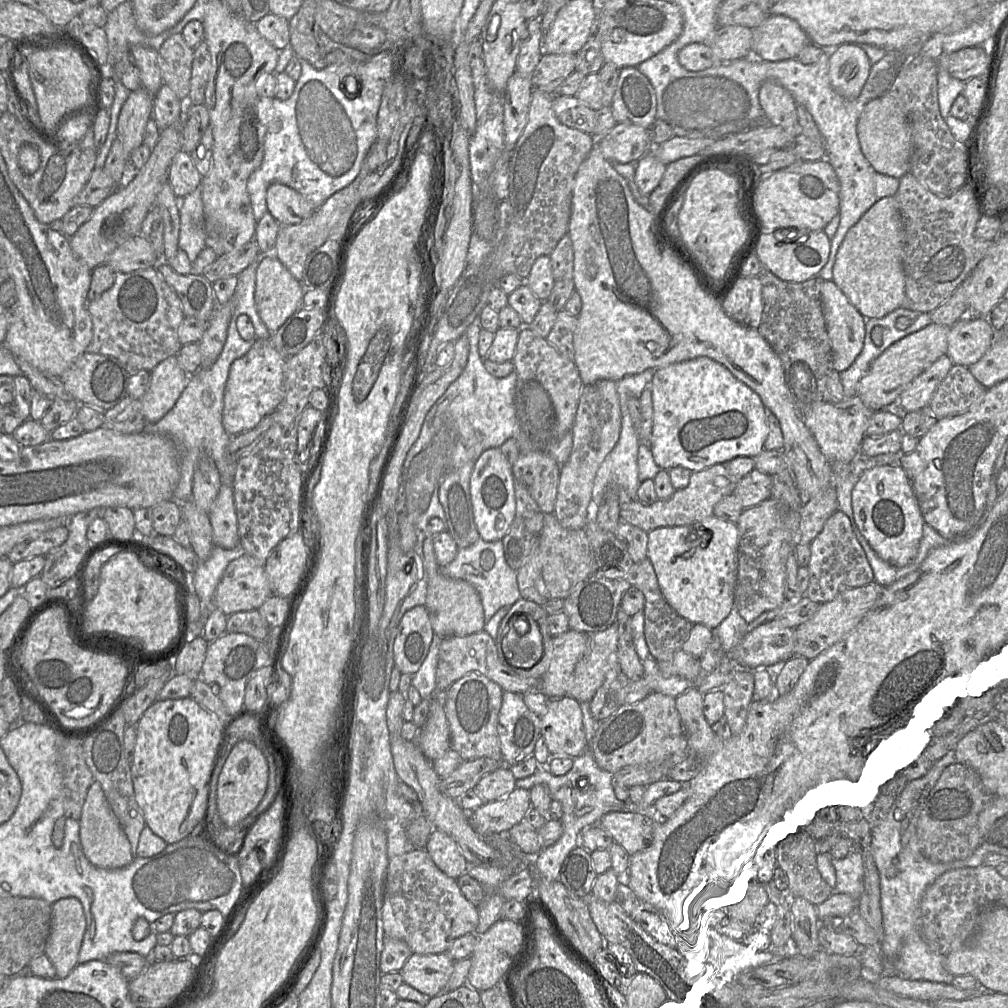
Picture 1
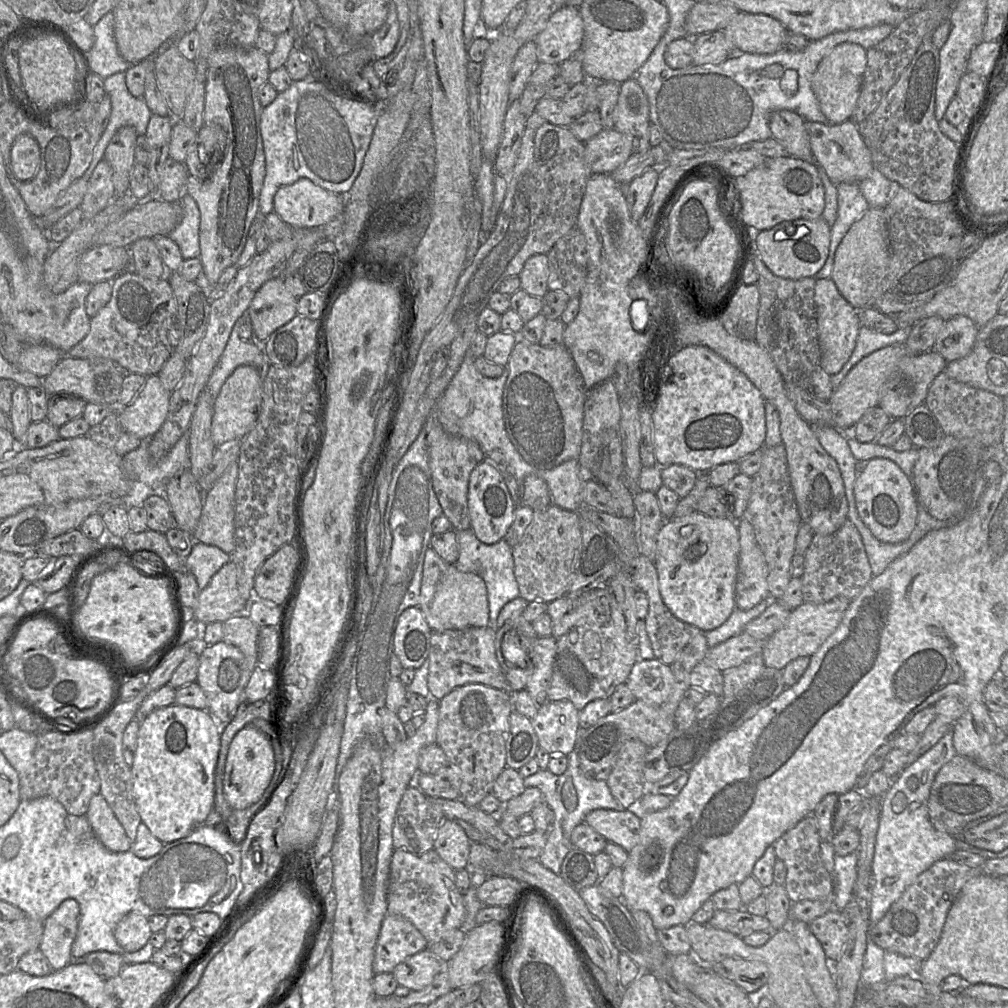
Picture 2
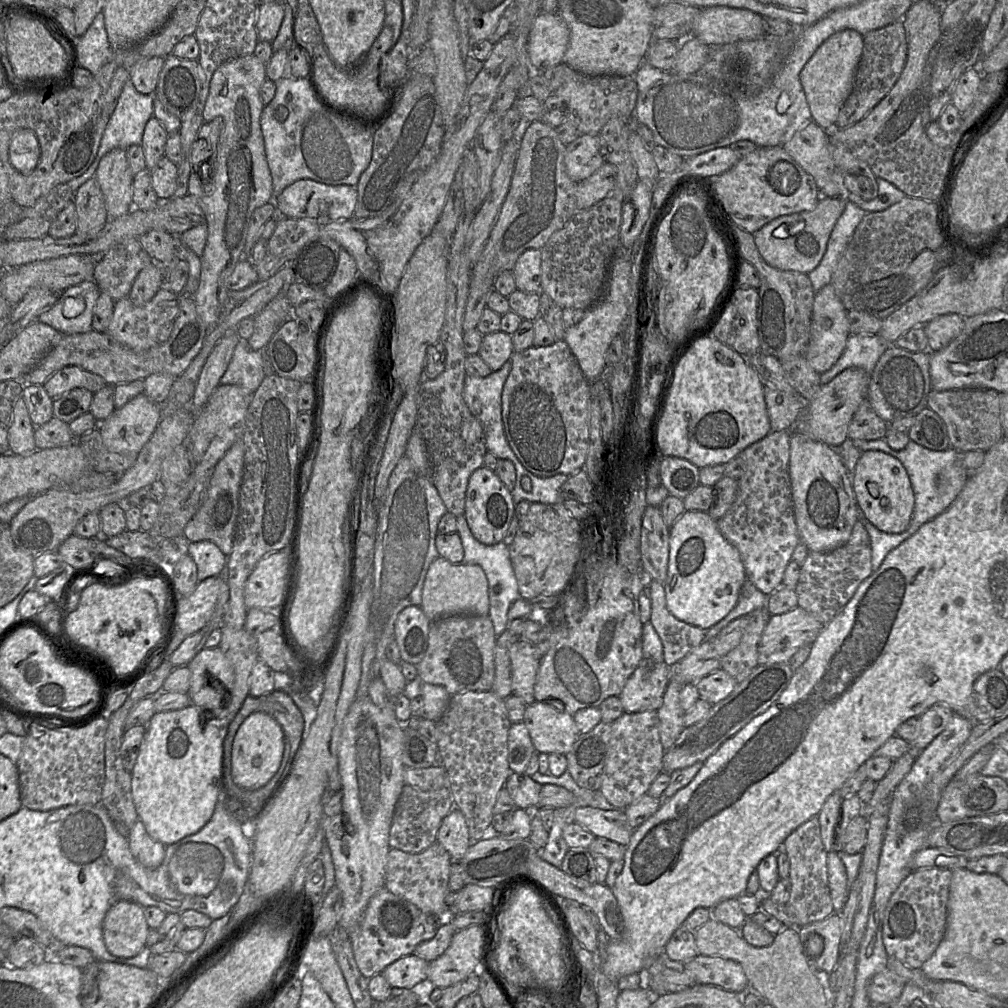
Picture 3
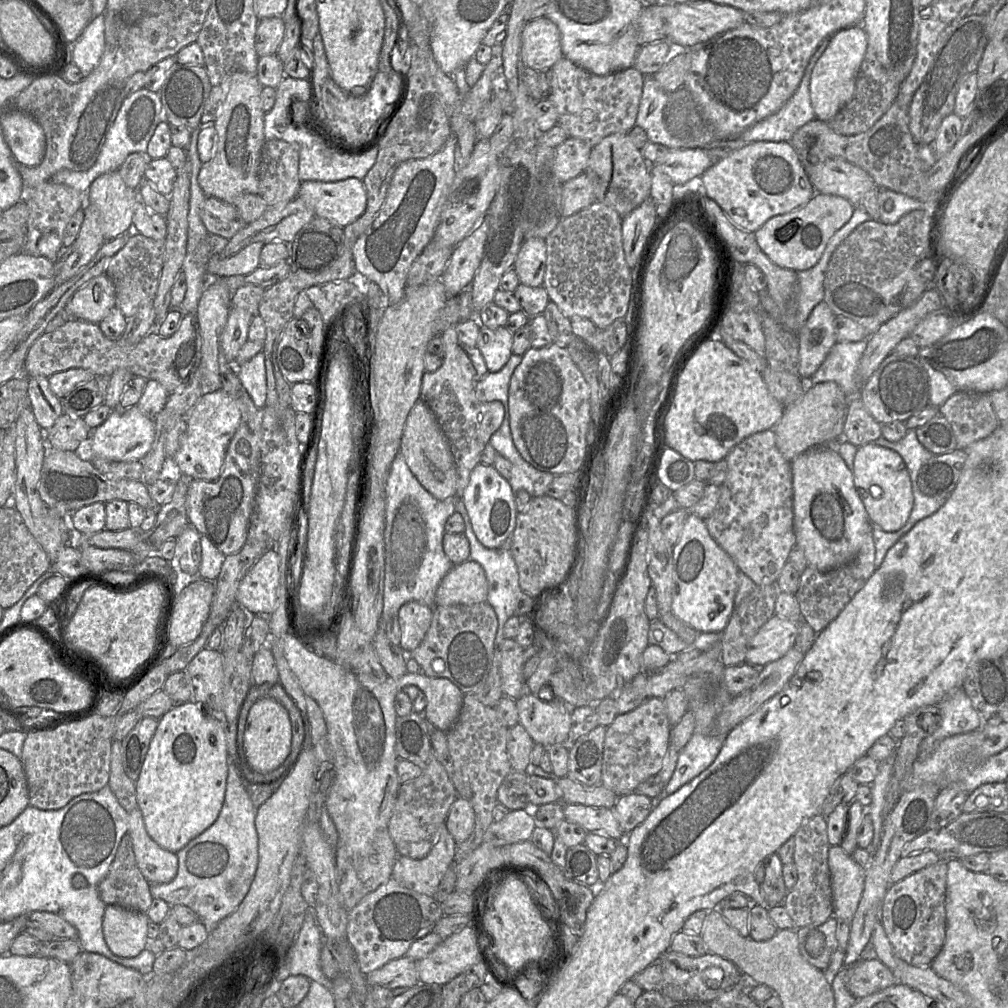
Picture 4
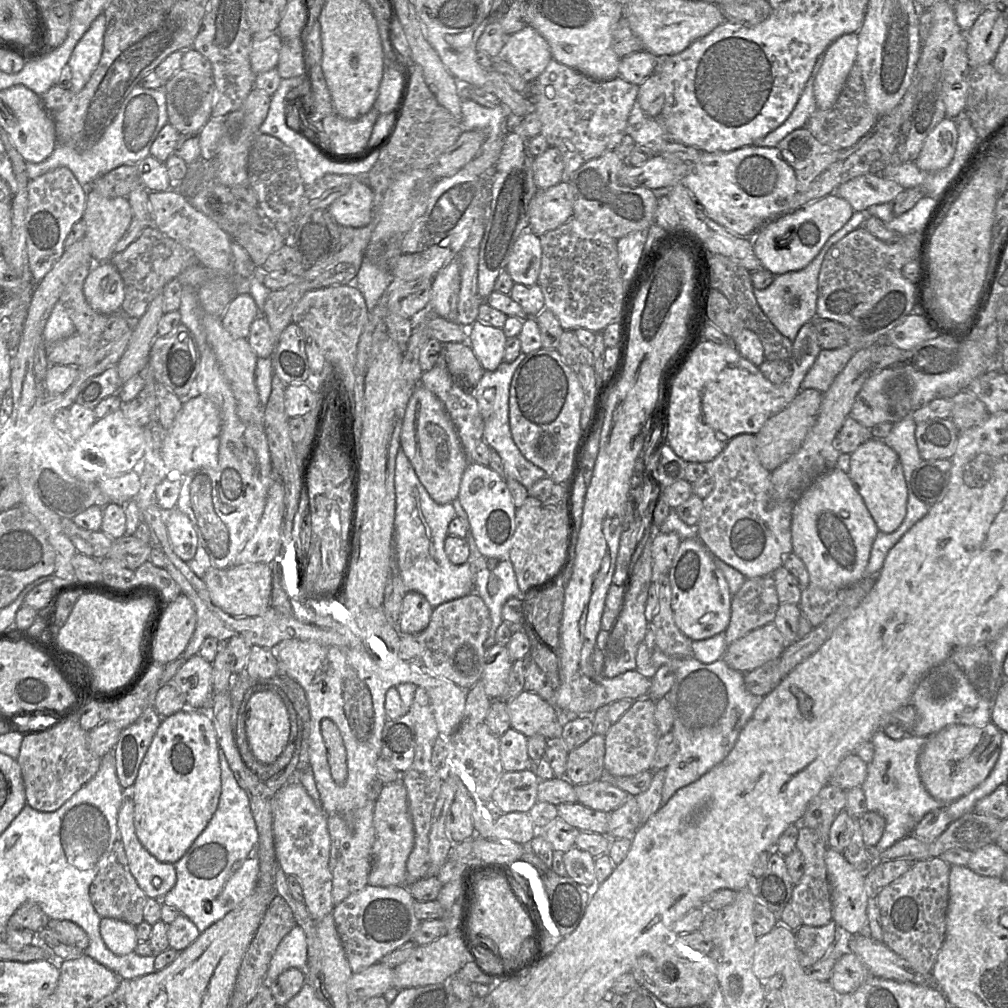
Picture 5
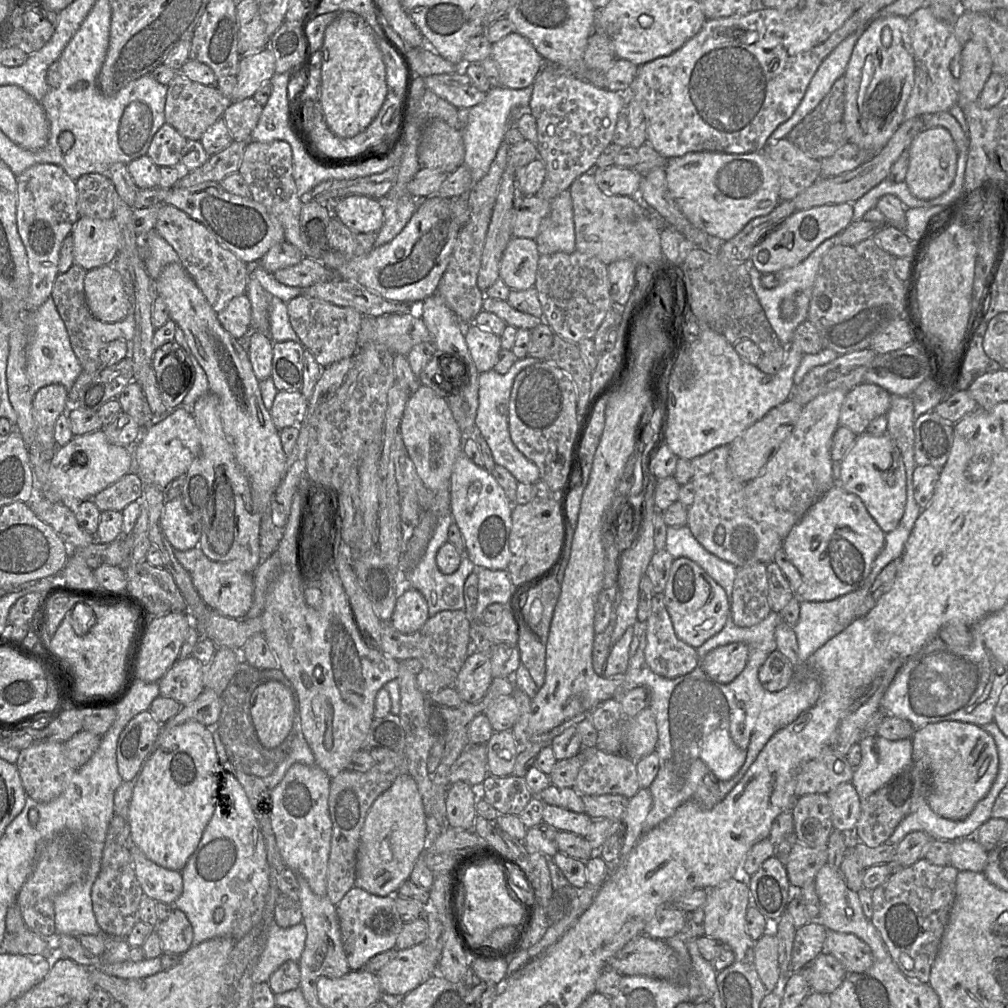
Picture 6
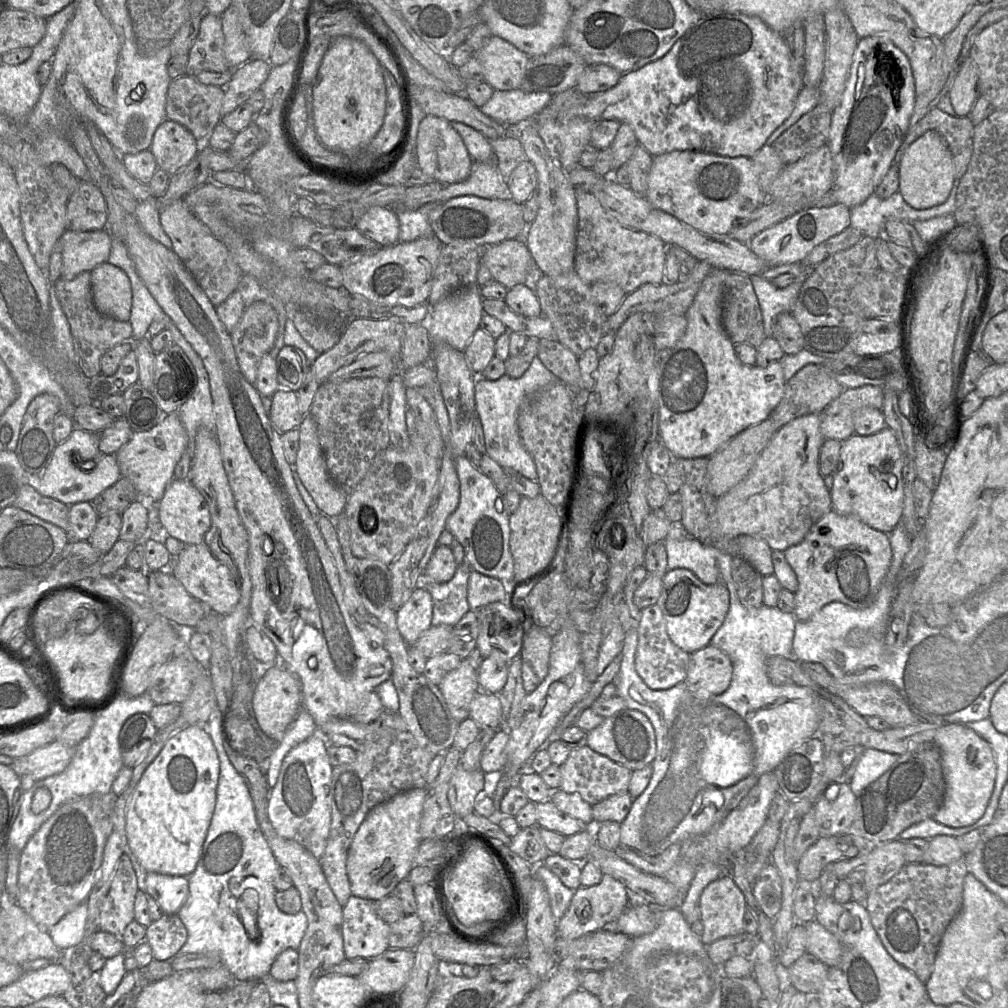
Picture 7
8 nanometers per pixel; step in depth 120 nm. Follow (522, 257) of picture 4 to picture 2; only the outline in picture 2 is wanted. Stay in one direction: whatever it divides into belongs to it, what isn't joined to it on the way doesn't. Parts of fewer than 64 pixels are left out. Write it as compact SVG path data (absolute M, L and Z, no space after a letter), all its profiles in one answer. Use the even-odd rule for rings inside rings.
M535 254L527 259L519 274L521 289L528 294L543 298L548 292L548 257L547 254Z

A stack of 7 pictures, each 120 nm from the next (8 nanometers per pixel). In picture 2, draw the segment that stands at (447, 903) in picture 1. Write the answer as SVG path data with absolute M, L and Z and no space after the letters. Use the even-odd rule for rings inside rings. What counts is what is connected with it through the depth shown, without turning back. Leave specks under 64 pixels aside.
M395 849L390 863L387 913L409 920L428 944L439 941L445 932L459 928L466 915L463 895L456 886L455 870L434 849L422 854Z

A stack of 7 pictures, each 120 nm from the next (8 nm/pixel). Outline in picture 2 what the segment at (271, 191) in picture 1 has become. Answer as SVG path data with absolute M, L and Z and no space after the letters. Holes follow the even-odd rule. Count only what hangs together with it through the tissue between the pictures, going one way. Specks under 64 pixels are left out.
M301 178L278 189L273 211L292 228L317 228L342 216L344 198Z

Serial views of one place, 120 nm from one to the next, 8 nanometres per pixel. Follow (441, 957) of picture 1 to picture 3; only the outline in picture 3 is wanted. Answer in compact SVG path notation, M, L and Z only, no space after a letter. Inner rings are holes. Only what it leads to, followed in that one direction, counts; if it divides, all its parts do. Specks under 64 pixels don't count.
M409 954L388 965L380 974L392 987L412 990L427 980L429 962Z

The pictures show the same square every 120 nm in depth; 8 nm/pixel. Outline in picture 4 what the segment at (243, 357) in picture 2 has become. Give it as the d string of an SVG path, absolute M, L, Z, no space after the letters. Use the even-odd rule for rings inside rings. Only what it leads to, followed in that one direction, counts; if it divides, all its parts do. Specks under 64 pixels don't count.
M260 351L249 361L237 366L236 375L255 406L259 409L264 408L268 388L263 351Z

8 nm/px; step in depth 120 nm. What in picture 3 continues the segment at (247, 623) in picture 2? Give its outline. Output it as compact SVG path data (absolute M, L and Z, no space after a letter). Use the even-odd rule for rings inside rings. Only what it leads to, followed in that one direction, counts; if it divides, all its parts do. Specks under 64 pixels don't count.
M223 626L219 648L232 664L235 674L229 714L224 719L217 719L222 722L222 727L227 727L228 730L229 724L249 695L250 675L258 660L257 638L244 628L234 629L230 626Z

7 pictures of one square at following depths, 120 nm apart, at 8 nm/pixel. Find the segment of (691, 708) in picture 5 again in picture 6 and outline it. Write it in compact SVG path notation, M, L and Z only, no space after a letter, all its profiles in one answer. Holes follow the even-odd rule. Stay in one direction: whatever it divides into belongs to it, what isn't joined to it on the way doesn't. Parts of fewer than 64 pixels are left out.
M771 611L768 617L758 625L742 628L736 626L731 615L729 615L724 628L696 649L699 659L702 660L712 650L732 643L743 643L748 647L748 660L744 670L728 684L721 684L712 680L700 666L686 675L672 679L655 674L646 664L644 657L647 641L646 632L642 632L642 636L639 637L640 642L635 654L631 655L629 652L623 692L628 692L639 686L649 690L650 701L648 707L654 713L658 730L655 752L659 757L659 771L648 787L653 803L643 825L643 834L670 817L680 805L687 801L693 801L706 809L710 809L721 802L742 779L769 739L818 701L822 693L821 679L815 668L806 663L802 663L795 668L793 680L779 692L767 691L759 681L759 669L768 656L777 650L775 630L781 621L780 614Z

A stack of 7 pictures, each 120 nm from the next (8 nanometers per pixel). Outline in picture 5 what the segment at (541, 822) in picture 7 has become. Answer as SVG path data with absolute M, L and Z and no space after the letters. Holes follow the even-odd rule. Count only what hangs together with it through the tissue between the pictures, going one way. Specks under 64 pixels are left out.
M578 803L560 804L556 807L557 817L575 828L578 832L606 835L609 814L594 811Z

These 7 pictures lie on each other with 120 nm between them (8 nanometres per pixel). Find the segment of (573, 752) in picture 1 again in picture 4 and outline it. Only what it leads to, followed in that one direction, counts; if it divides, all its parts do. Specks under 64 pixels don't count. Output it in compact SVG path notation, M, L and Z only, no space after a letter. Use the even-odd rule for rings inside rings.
M526 692L516 699L521 724L532 740L544 748L565 745L571 726L571 708L547 703Z

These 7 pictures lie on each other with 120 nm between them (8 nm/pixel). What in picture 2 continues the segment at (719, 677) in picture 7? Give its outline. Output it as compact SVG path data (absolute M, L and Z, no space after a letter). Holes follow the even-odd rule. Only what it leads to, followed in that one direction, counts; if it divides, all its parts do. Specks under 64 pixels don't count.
M836 597L821 604L802 603L791 610L784 626L764 641L762 656L765 667L782 670L798 657L811 657L836 630L850 602L848 598Z

